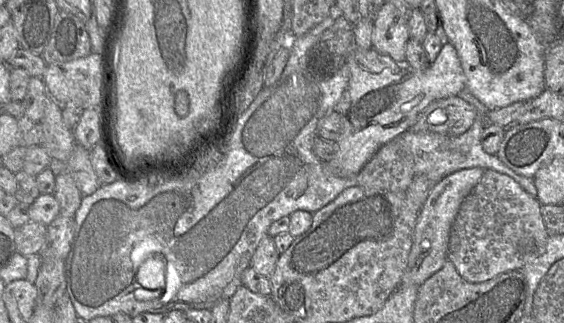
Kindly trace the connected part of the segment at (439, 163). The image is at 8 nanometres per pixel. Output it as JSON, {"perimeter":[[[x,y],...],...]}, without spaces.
{"perimeter":[[[478,113],[473,125],[463,134],[456,137],[446,136],[435,132],[416,133],[408,130],[399,135],[408,146],[414,159],[414,178],[406,190],[407,201],[413,209],[420,209],[424,205],[429,193],[443,178],[463,169],[479,167],[486,170],[494,170],[505,174],[515,180],[528,194],[537,198],[537,189],[534,178],[528,178],[517,174],[507,167],[497,155],[484,151],[481,143],[481,133],[485,128],[485,117]]]}

